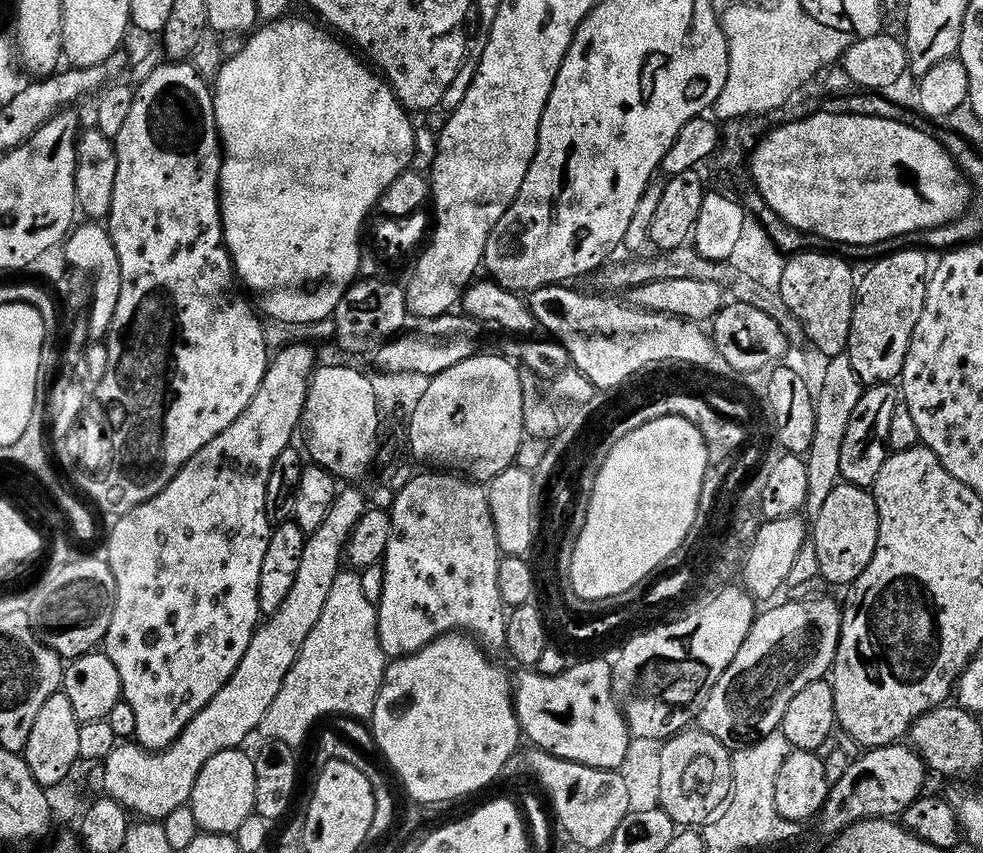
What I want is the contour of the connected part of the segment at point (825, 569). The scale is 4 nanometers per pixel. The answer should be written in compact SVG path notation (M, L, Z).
M838 483L823 503L810 532L818 554L820 576L832 584L852 585L864 573L866 566L870 566L878 546L879 533L880 519L875 495L867 488Z

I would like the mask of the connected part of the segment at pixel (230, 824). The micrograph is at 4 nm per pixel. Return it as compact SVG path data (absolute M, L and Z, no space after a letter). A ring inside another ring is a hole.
M231 748L222 754L214 754L214 758L202 766L190 801L199 831L214 836L235 836L242 822L255 813L255 785L256 761L249 753L247 756L244 750Z

